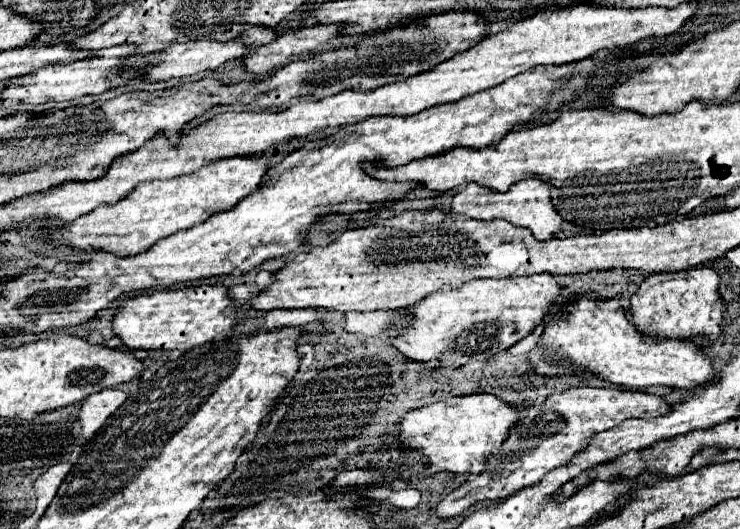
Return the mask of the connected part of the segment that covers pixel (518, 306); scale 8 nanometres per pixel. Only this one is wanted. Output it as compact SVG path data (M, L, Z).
M533 274L525 278L503 278L503 280L471 280L461 288L441 288L433 292L419 304L407 308L411 316L409 328L393 338L393 346L407 358L415 362L439 360L439 368L459 368L465 364L485 364L499 350L511 348L515 342L523 340L531 330L543 320L543 314L551 308L555 298L561 296L561 286L551 274Z

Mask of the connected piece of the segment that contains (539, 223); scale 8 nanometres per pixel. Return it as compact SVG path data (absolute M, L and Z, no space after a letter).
M529 178L529 180L521 180L517 182L509 192L501 194L501 192L483 192L483 194L467 194L467 192L459 192L453 196L451 202L451 212L453 214L465 214L469 218L477 218L477 220L495 220L495 218L505 218L509 220L513 226L521 226L521 228L529 228L537 240L547 240L553 238L559 228L563 218L555 212L553 204L551 204L551 186Z

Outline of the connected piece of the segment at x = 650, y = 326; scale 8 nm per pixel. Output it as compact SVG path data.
M691 268L673 274L651 274L639 286L637 294L631 296L631 322L633 326L651 338L675 338L675 340L693 340L695 336L703 336L707 340L717 340L723 332L723 300L719 296L719 276L713 268Z

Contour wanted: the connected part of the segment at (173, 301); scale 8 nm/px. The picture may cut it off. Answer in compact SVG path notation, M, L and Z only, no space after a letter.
M187 286L181 290L157 290L153 294L139 294L135 298L121 300L113 318L113 336L119 336L129 350L191 350L205 342L215 340L219 334L227 336L233 332L235 312L233 300L225 286Z

